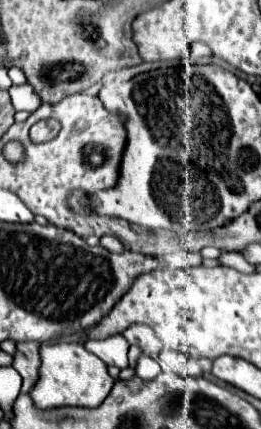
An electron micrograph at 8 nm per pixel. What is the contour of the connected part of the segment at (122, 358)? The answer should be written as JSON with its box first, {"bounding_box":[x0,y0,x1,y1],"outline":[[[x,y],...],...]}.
{"bounding_box":[85,335,129,369],"outline":[[[113,335],[109,339],[89,339],[85,347],[107,365],[115,365],[119,369],[125,369],[129,365],[129,343],[121,335]]]}

